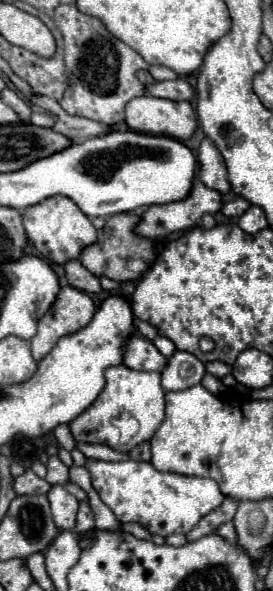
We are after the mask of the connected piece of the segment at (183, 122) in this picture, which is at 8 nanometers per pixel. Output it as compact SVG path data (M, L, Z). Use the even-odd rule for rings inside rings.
M140 96L126 104L126 124L134 132L188 140L196 130L196 112L190 102Z

